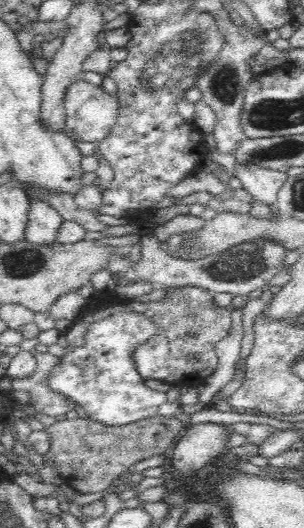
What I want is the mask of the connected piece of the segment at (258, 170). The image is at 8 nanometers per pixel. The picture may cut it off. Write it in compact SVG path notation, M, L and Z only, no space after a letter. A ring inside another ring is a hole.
M238 165L235 175L240 178L243 189L252 196L254 203L272 206L277 199L277 192L287 179L286 173L268 170L256 165Z

